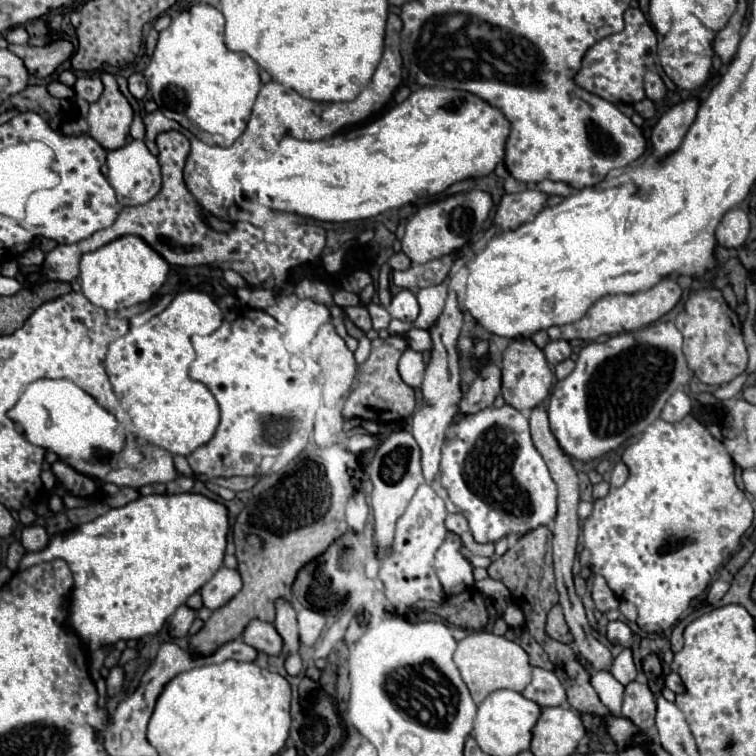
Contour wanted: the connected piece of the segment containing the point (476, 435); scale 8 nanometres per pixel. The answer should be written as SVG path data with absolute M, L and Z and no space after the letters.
M511 406L485 408L475 414L463 414L445 430L441 448L441 468L433 480L433 490L443 498L449 514L463 514L469 522L469 532L479 544L495 544L505 536L523 536L539 526L547 526L557 514L557 486L533 446L529 434L529 420Z

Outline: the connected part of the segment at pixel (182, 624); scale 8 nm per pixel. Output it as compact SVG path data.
M187 604L179 606L179 608L175 610L171 622L169 622L169 632L171 632L171 636L173 636L173 638L185 638L187 632L189 632L189 628L191 628L191 624L193 624L193 620L195 620L195 610L189 608Z

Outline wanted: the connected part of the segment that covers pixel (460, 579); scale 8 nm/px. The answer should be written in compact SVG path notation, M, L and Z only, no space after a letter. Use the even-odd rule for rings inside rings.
M449 534L447 540L437 550L433 564L431 564L443 590L447 592L447 596L469 590L475 584L473 568L467 562L467 558L463 554L459 554L459 548L461 548L459 536Z

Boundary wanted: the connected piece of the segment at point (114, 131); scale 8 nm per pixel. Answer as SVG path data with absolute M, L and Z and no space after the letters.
M103 74L105 92L97 102L89 108L89 134L101 142L107 150L113 150L113 146L123 146L125 138L129 134L129 126L133 120L133 108L129 100L121 94L117 80L111 74Z

